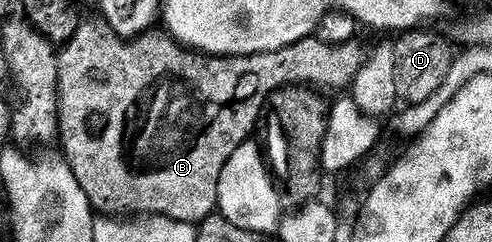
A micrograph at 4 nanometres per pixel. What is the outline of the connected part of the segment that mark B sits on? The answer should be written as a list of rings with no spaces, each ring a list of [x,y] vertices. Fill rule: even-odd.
[[[101,17],[83,18],[78,24],[76,33],[72,33],[70,40],[61,44],[57,52],[58,127],[63,147],[61,150],[70,163],[76,181],[80,181],[80,189],[84,189],[84,193],[90,198],[91,207],[99,212],[113,213],[118,217],[167,215],[170,219],[197,224],[217,208],[216,181],[220,181],[220,169],[224,169],[224,161],[232,157],[232,149],[236,149],[238,143],[243,143],[255,134],[254,126],[257,123],[259,126],[260,116],[273,91],[278,87],[285,87],[288,83],[305,83],[315,89],[325,89],[327,92],[334,91],[337,87],[349,88],[364,60],[364,49],[362,51],[357,41],[358,39],[353,37],[345,43],[325,43],[313,33],[294,44],[284,45],[283,48],[272,49],[268,52],[254,52],[251,55],[213,55],[195,50],[193,47],[183,46],[162,29],[147,29],[140,35],[123,37],[110,30],[109,24]]]

